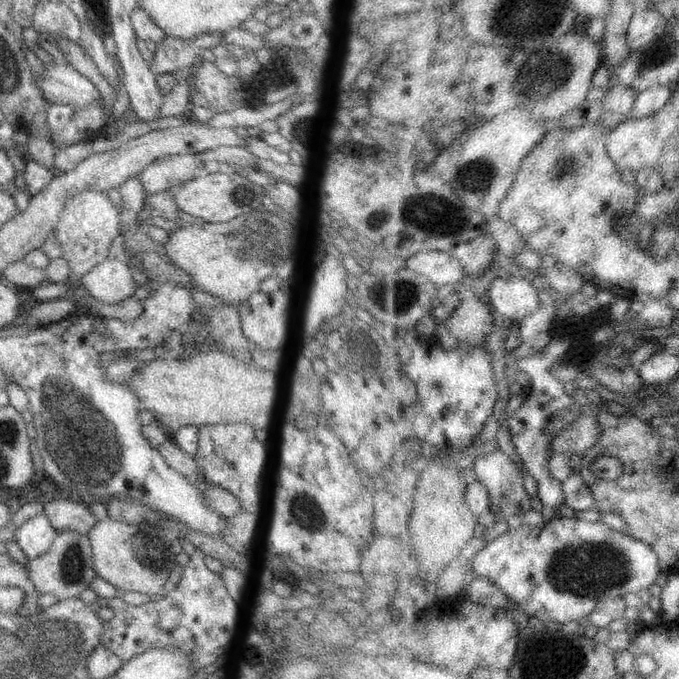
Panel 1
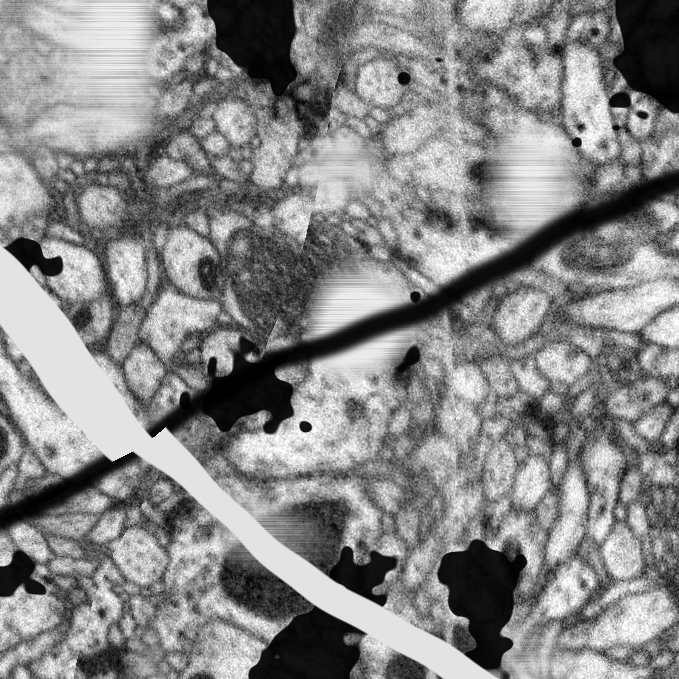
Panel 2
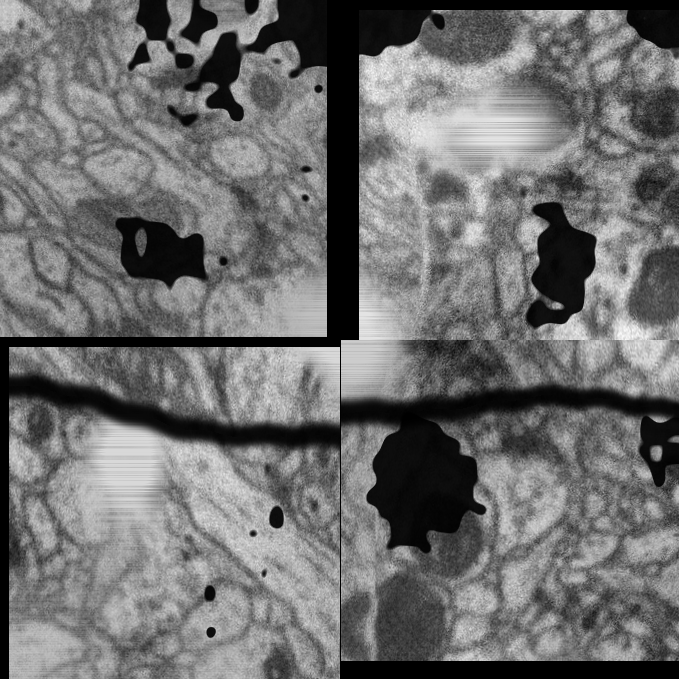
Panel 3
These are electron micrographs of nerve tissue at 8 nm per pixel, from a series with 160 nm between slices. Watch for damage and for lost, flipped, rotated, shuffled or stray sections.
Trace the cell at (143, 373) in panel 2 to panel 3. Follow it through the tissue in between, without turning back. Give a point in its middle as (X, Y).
(52, 263)

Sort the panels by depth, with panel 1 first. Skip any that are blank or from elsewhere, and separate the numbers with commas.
1, 3, 2

